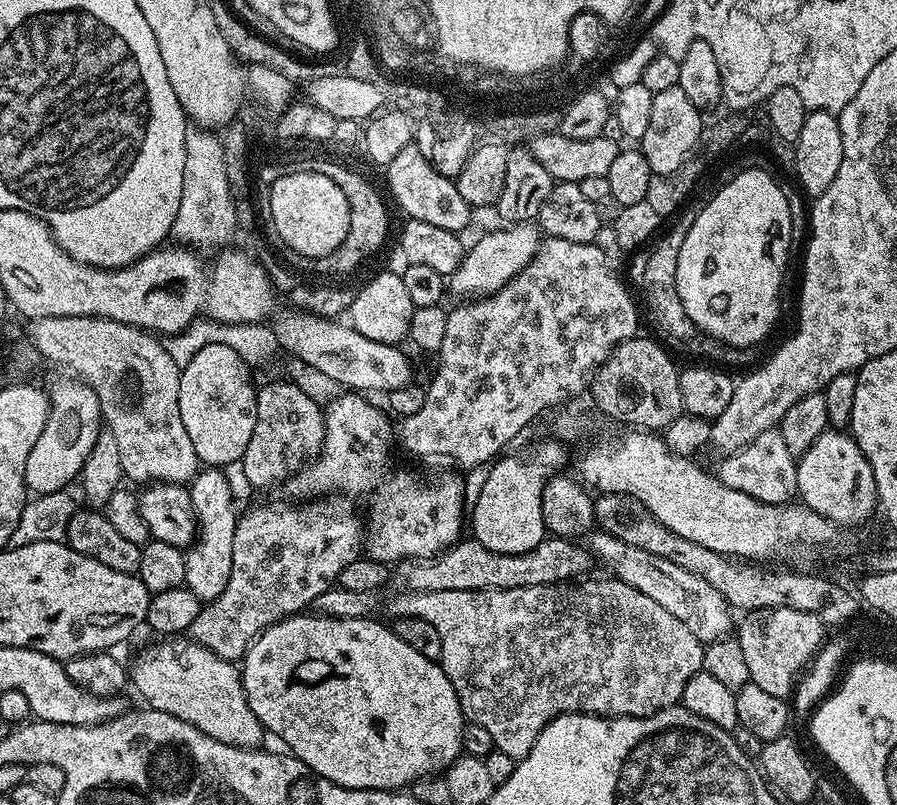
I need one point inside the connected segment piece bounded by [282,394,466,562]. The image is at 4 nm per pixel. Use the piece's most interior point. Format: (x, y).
(410, 518)

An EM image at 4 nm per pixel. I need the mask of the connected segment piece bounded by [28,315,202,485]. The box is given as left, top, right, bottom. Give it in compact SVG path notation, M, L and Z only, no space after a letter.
M51 316L33 321L28 337L45 361L58 362L72 368L89 384L99 400L101 419L114 434L118 443L118 456L127 481L170 484L188 484L200 471L201 460L194 450L184 427L179 404L179 378L181 365L174 362L165 343L153 333L126 323L102 319L99 316Z

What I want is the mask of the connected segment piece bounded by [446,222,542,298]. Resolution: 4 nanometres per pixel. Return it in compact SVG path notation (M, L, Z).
M512 222L508 228L488 232L476 245L465 251L458 270L447 277L446 288L456 298L479 298L496 292L506 282L514 279L534 258L542 243L542 233L535 223Z

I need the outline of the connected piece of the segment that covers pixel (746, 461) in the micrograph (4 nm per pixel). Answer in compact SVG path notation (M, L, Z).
M778 430L763 432L758 434L744 448L739 448L737 452L727 453L720 464L718 475L720 481L734 490L742 490L742 494L750 494L750 498L758 498L763 504L787 504L797 495L796 490L796 465L797 457L786 450L786 441L782 439L782 434Z

